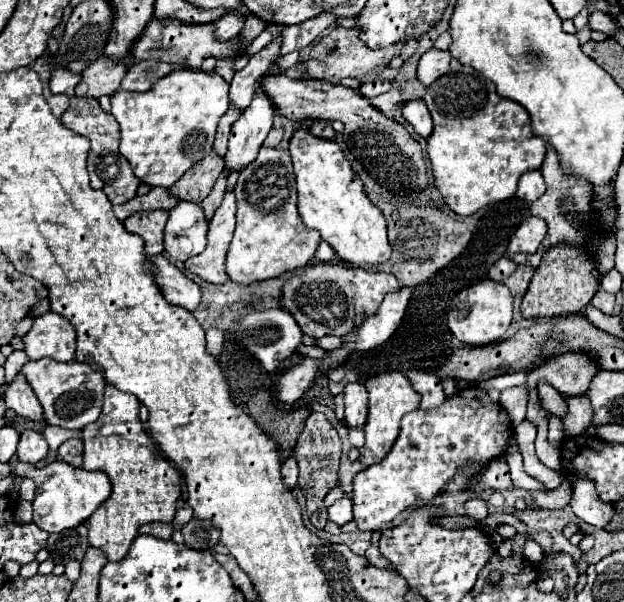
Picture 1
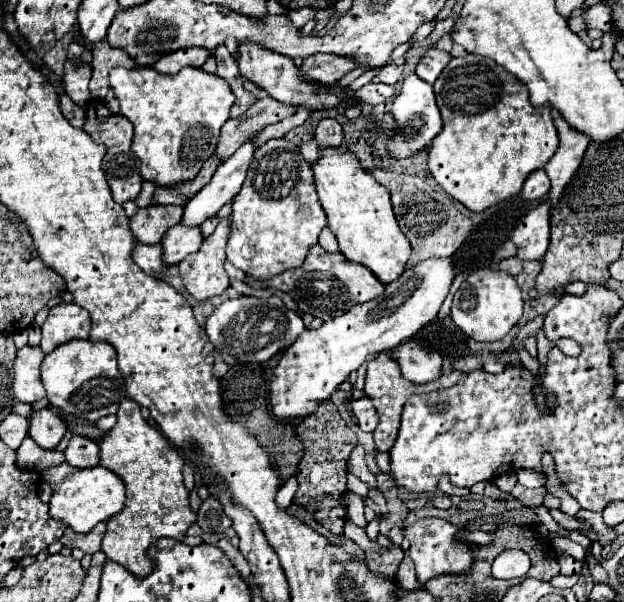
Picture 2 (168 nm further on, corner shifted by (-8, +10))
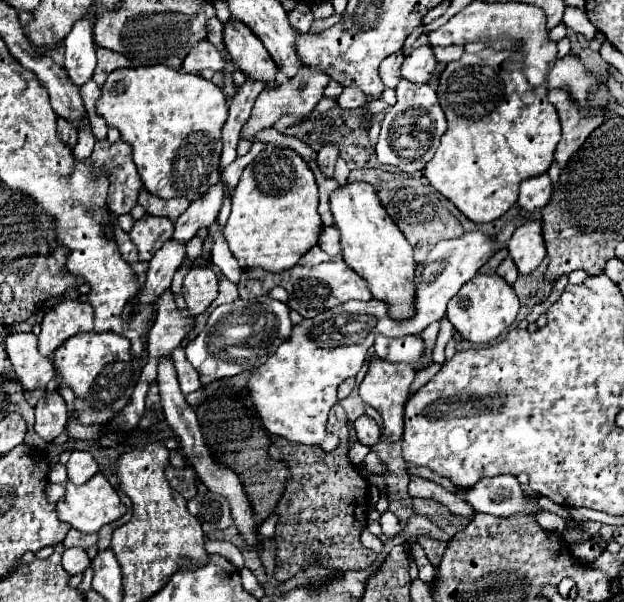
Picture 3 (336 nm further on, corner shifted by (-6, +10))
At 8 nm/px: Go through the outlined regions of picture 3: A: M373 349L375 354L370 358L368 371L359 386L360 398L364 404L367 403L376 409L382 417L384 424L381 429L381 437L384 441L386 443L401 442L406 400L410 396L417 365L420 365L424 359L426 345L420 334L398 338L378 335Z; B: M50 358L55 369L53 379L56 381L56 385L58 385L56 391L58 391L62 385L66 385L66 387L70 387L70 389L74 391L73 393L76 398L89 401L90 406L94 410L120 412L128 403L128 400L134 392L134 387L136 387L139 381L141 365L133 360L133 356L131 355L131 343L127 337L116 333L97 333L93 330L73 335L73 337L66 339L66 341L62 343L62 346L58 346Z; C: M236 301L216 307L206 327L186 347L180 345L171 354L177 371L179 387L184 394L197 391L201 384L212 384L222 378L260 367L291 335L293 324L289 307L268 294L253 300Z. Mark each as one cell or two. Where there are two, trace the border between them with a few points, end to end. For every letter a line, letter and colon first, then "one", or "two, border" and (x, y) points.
A: two, border (374, 354), (390, 362), (409, 363), (416, 368)
B: one
C: two, border (185, 347), (185, 357), (198, 373), (201, 383)

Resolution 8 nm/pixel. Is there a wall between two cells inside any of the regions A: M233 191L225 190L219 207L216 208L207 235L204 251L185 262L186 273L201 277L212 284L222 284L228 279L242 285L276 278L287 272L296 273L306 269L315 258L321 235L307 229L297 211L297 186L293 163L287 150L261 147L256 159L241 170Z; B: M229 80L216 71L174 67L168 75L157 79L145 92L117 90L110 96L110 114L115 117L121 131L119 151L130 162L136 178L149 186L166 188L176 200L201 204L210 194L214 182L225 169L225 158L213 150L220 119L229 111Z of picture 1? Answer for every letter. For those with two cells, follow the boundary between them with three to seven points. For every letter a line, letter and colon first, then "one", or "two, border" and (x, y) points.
A: two, border (233, 190), (236, 202), (234, 229), (224, 263), (225, 273), (229, 278)
B: two, border (212, 150), (189, 169), (166, 189)

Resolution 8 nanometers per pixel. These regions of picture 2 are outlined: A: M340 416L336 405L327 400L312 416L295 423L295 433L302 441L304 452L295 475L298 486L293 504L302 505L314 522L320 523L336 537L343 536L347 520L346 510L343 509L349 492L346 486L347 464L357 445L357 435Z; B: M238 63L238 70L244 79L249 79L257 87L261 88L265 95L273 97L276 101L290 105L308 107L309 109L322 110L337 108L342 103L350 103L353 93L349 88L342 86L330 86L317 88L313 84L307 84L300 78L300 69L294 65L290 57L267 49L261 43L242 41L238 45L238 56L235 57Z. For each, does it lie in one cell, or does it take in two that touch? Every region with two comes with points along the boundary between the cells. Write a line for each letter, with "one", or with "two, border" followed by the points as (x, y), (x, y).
A: one
B: one

